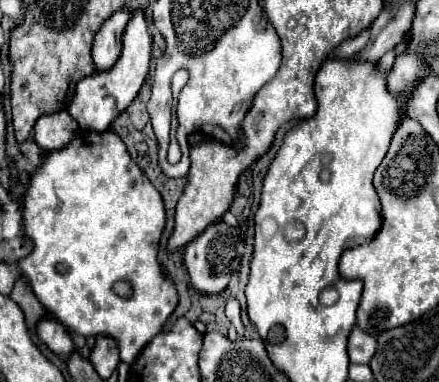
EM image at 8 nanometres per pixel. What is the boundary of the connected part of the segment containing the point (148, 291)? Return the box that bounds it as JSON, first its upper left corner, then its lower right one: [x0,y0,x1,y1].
[18,130,178,364]

